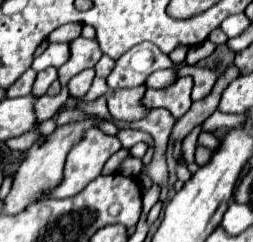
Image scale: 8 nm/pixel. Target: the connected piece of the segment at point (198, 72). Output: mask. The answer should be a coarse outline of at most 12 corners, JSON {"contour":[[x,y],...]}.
{"contour":[[184,66],[176,78],[194,78],[192,100],[202,100],[218,78],[216,72]]}

